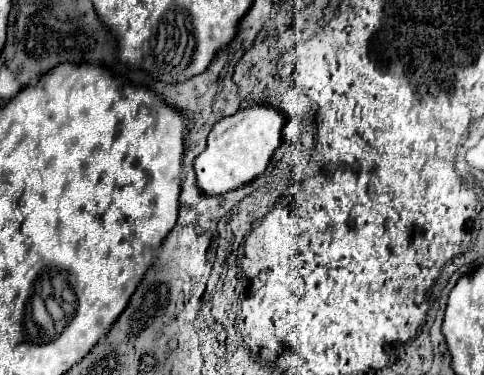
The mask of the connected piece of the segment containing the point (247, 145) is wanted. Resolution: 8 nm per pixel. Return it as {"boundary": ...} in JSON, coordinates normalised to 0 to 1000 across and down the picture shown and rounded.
{"boundary":[[[521,280],[488,296],[475,312],[455,317],[434,349],[430,392],[401,424],[409,499],[426,520],[459,520],[525,483],[550,456],[566,397],[579,387],[583,339],[583,301],[550,280]]]}

